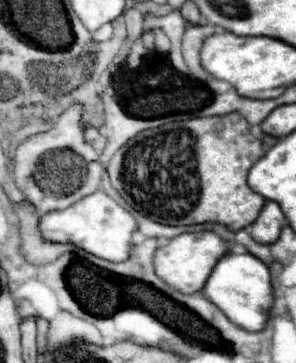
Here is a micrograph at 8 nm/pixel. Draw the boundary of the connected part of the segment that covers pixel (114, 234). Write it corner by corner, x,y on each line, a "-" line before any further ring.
97,191
75,205
63,209
63,211
51,211
47,215
41,215
41,233
47,241
59,241
59,243
73,243
79,249
85,249
87,253
107,259
107,261
127,261
133,247
133,233
137,231
137,215
135,217
123,209
115,199
111,199
107,193

